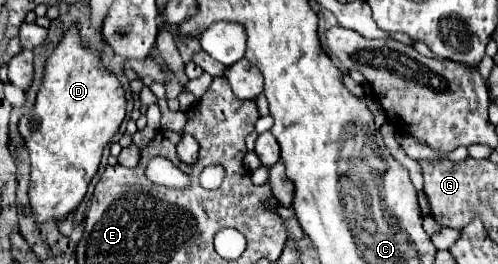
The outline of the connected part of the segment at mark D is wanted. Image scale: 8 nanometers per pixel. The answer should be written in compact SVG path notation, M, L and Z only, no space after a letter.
M77 26L69 28L47 60L45 80L33 110L19 122L19 132L31 154L29 198L37 222L65 218L81 204L105 146L127 114L125 108L121 82L103 66L99 50L83 46Z

